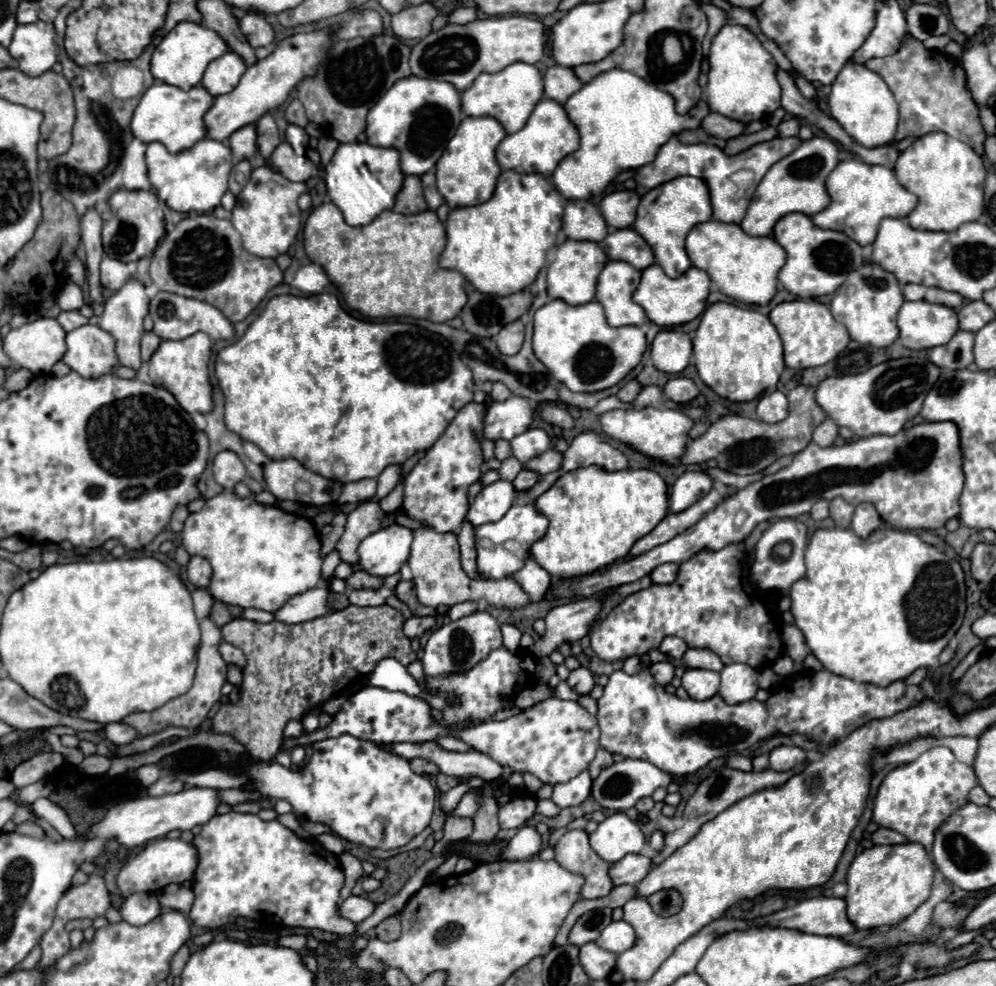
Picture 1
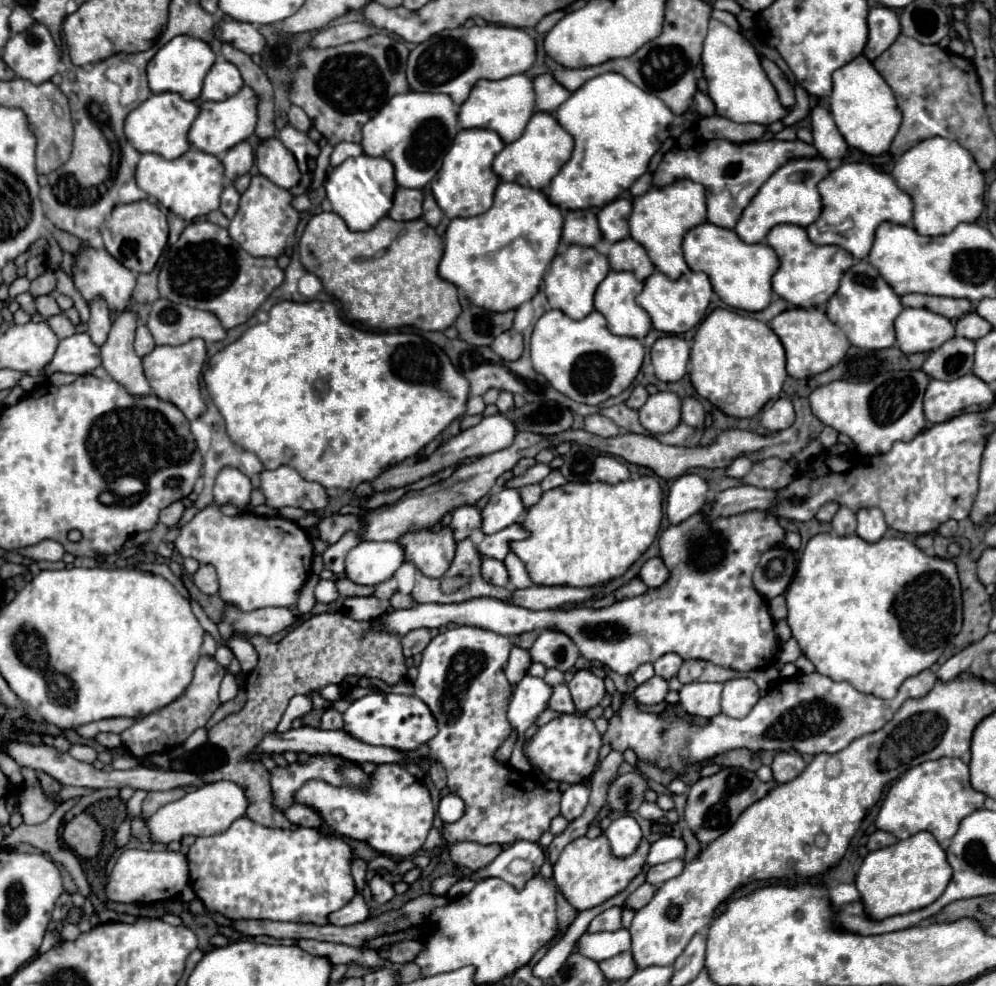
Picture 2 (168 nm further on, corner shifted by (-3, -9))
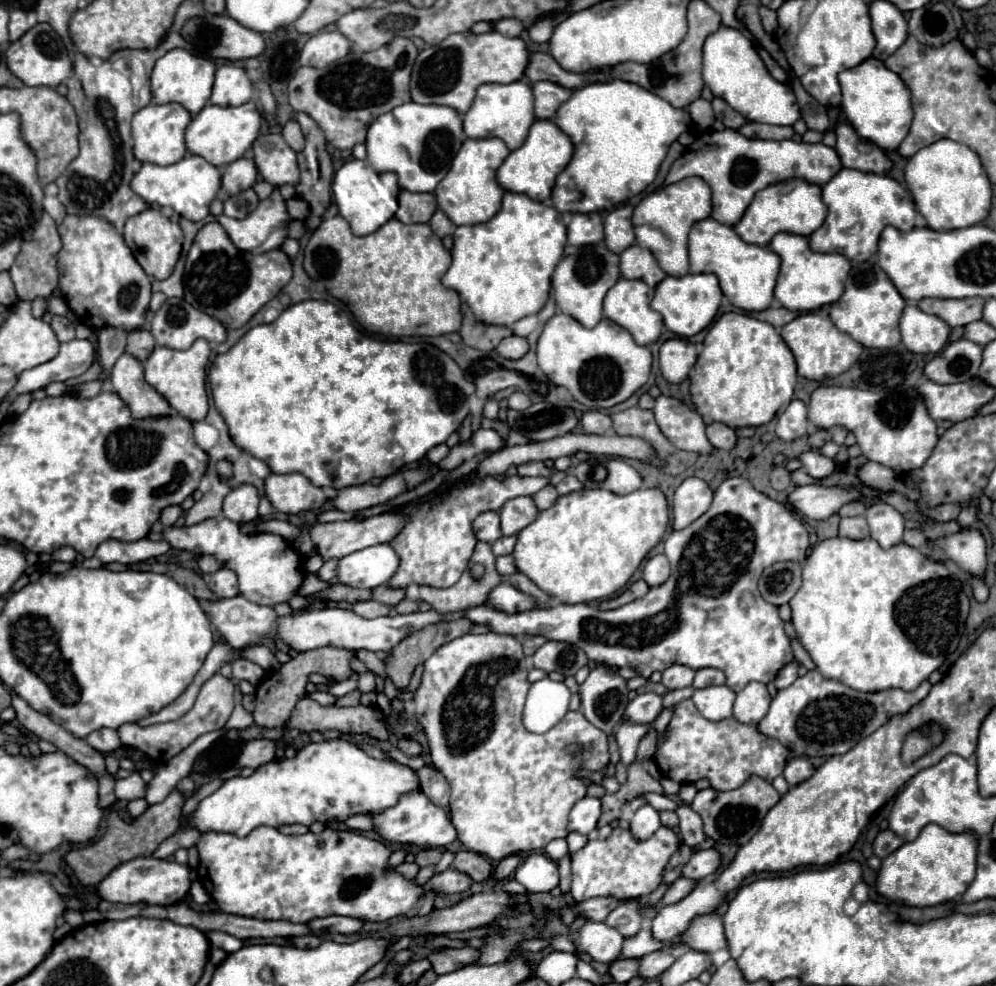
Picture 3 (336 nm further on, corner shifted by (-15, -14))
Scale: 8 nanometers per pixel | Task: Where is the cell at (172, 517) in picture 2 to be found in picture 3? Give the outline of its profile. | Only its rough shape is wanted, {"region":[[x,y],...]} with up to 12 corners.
{"region":[[179,505],[161,511],[163,525],[173,525],[183,509]]}

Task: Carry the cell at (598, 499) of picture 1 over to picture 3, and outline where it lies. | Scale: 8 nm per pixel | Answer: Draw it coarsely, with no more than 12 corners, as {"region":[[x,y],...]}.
{"region":[[581,489],[517,535],[559,603],[605,599],[661,541],[659,489]]}

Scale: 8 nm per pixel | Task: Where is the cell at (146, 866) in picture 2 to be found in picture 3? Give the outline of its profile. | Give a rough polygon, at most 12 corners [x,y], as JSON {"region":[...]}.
{"region":[[137,857],[99,885],[113,903],[177,903],[189,867]]}

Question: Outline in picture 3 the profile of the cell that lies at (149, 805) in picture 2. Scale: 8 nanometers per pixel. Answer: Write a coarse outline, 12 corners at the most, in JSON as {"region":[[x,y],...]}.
{"region":[[175,789],[133,823],[117,813],[105,835],[73,847],[65,863],[83,885],[153,853],[181,825]]}

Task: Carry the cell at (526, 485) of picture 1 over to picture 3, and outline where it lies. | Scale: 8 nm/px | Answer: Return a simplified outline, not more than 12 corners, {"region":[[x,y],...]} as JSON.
{"region":[[553,485],[533,495],[539,511],[551,507],[559,493]]}

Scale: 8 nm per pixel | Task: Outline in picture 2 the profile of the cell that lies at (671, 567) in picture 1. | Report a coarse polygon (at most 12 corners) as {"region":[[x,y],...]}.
{"region":[[661,558],[643,564],[639,578],[649,588],[667,582],[669,570]]}

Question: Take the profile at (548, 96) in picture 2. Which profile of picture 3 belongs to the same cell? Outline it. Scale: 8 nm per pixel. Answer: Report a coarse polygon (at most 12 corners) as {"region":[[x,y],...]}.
{"region":[[547,81],[533,83],[537,119],[553,119],[559,103],[571,95]]}

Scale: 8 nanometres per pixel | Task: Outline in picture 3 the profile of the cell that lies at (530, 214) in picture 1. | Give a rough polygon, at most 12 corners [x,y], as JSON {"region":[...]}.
{"region":[[507,191],[493,219],[455,229],[441,283],[481,323],[547,303],[567,229]]}

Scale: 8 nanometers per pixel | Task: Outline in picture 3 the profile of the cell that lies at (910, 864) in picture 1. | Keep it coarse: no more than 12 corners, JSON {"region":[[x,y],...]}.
{"region":[[931,823],[883,859],[877,891],[931,907],[975,879],[977,837]]}

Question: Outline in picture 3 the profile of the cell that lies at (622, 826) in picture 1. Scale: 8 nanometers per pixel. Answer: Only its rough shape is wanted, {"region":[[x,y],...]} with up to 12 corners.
{"region":[[651,805],[637,809],[631,833],[651,837],[661,827],[659,813]]}

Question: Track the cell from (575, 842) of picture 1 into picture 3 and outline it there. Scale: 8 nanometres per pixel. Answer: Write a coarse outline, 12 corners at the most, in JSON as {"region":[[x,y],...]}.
{"region":[[615,827],[571,855],[575,901],[637,899],[663,881],[677,833]]}

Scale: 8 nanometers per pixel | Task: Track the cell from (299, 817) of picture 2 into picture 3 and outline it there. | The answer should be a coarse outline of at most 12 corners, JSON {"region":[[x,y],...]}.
{"region":[[355,815],[343,827],[355,831],[375,829],[373,815]]}

